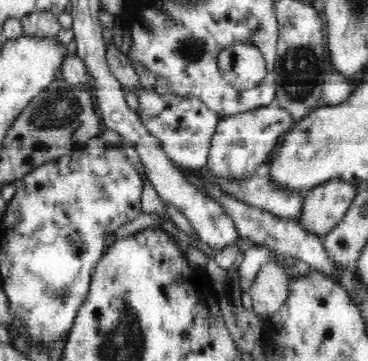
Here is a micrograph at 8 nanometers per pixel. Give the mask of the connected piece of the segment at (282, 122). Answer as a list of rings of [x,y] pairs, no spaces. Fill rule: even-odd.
[[[259,107],[253,109],[253,111],[224,117],[217,125],[215,135],[212,137],[206,167],[216,177],[224,177],[229,181],[233,181],[233,178],[251,177],[255,174],[259,165],[271,159],[271,155],[273,155],[274,151],[277,151],[277,148],[283,141],[284,135],[293,125],[295,125],[294,118],[290,116],[289,111],[281,107]]]

